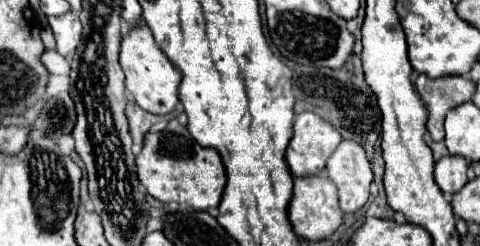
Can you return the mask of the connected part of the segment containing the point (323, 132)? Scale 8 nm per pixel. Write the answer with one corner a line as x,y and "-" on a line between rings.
304,111
294,119
294,137
284,159
296,177
318,175
340,141
342,137
338,137
338,131
328,121
312,111

